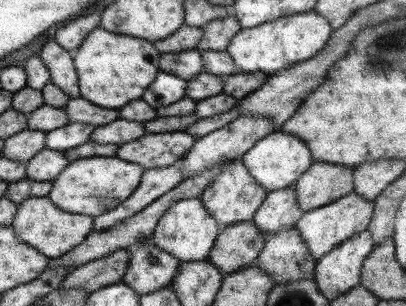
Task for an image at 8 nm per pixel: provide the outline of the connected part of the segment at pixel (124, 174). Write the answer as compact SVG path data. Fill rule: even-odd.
M116 156L111 157L85 157L70 161L61 173L51 181L51 189L47 199L65 213L77 213L77 215L91 215L97 217L117 207L139 185L142 173L141 165L122 161Z

